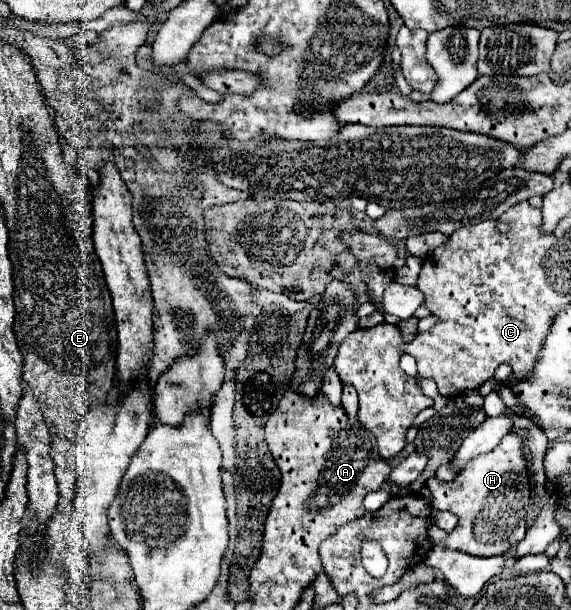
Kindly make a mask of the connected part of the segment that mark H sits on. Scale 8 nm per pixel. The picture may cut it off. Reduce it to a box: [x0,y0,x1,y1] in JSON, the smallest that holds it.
[425,433,531,557]

